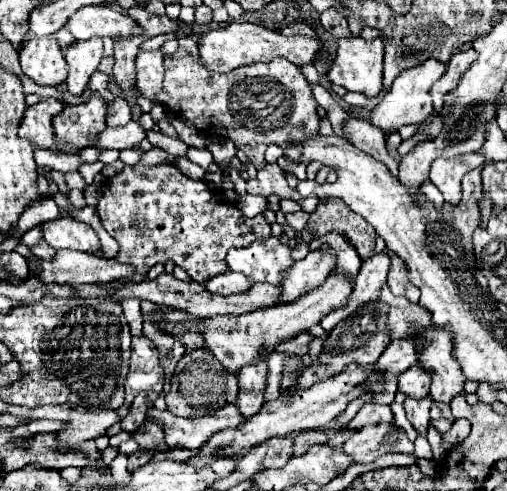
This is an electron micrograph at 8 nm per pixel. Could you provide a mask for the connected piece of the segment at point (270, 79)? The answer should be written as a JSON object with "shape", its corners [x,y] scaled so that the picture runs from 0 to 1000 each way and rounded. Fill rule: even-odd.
{"shape":[[[355,75],[351,104],[323,120],[327,153],[323,153],[323,181],[312,198],[335,230],[355,234],[355,242],[375,246],[398,275],[430,275],[458,283],[473,303],[505,299],[505,295],[552,295],[560,303],[560,320],[576,332],[592,328],[592,295],[607,279],[627,275],[631,238],[623,230],[623,202],[615,193],[615,177],[607,173],[604,157],[596,153],[592,136],[576,132],[572,124],[544,120],[533,128],[505,128],[489,136],[462,141],[458,149],[418,149],[402,141],[394,128],[391,92],[375,75]]]}

